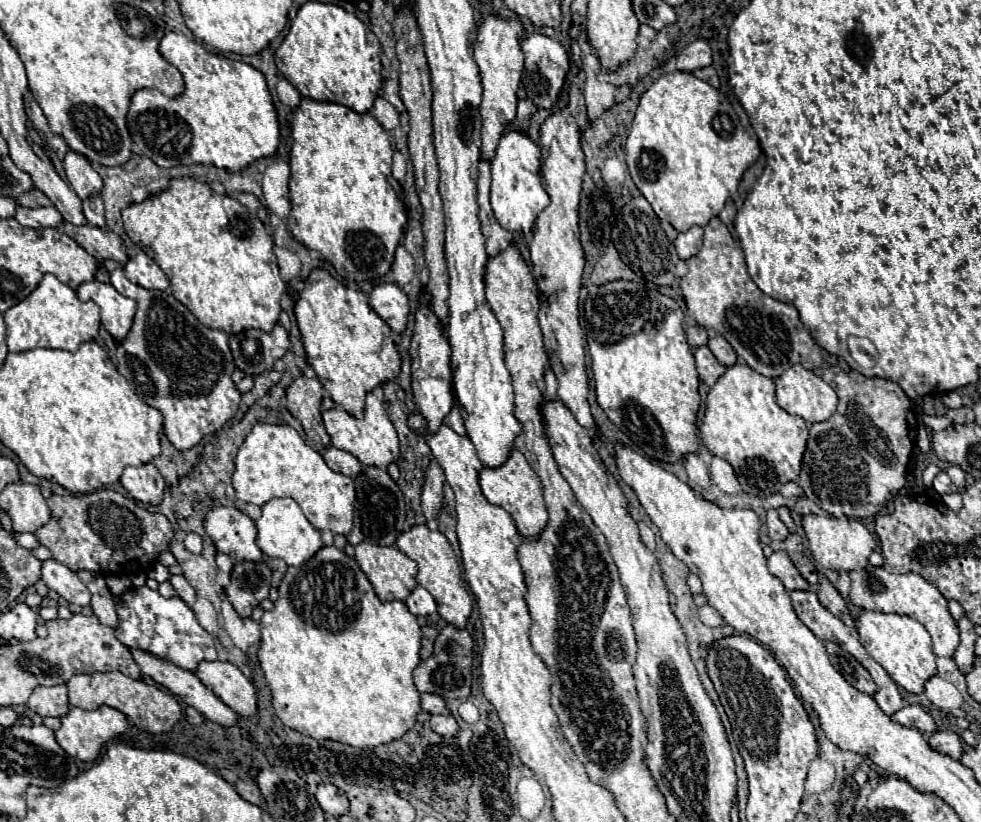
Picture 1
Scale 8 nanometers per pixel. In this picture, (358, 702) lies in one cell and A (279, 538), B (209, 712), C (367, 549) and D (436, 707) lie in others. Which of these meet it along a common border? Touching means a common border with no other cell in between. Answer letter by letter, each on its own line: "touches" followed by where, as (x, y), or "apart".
A: touches (307, 559)
B: apart
C: touches (372, 584)
D: touches (419, 702)

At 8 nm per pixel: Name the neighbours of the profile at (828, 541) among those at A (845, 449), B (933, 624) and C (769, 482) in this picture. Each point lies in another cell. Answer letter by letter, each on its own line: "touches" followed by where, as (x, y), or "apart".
A: touches (844, 515)
B: touches (858, 570)
C: apart

